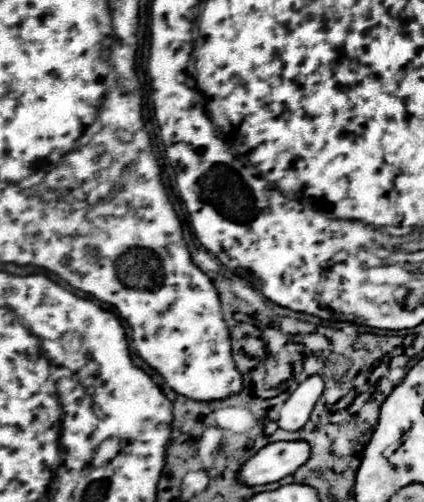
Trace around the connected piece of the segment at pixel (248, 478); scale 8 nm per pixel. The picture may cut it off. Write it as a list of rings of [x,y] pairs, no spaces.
[[[273,442],[261,448],[239,468],[239,482],[261,486],[293,474],[309,458],[307,442]]]

